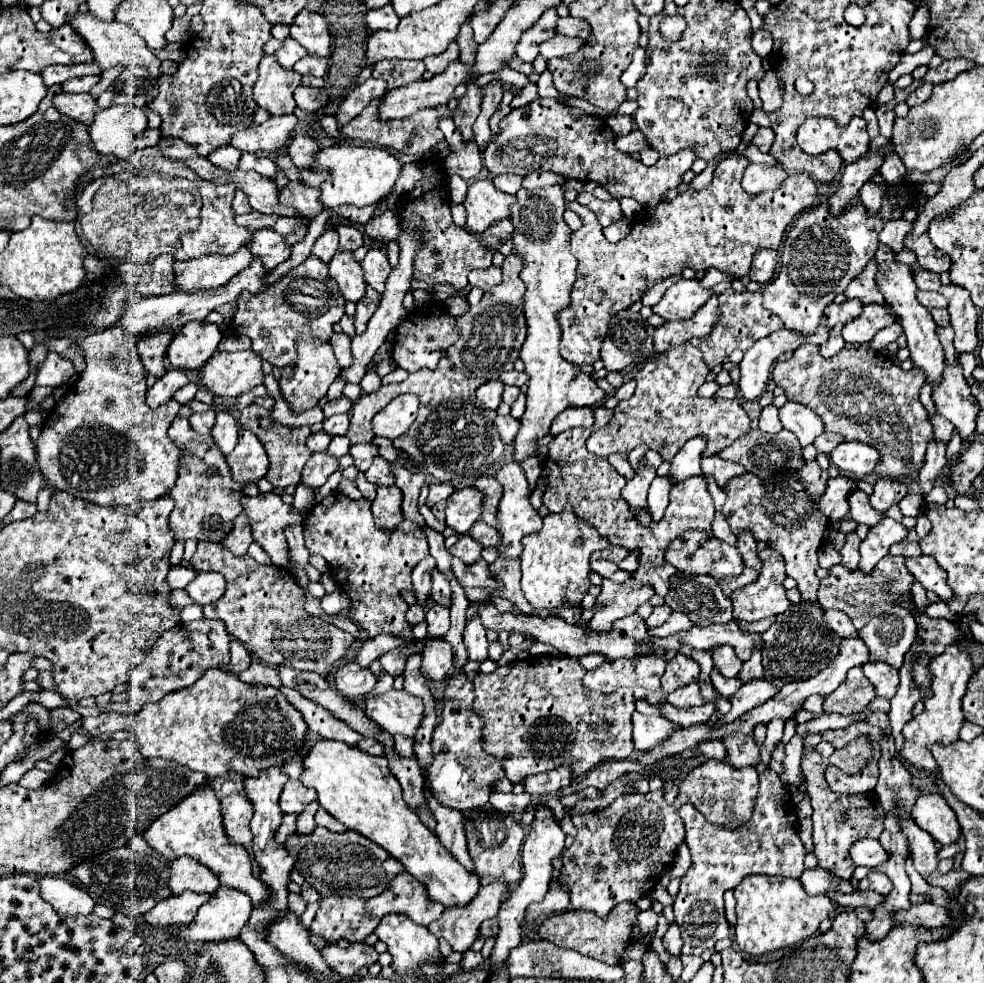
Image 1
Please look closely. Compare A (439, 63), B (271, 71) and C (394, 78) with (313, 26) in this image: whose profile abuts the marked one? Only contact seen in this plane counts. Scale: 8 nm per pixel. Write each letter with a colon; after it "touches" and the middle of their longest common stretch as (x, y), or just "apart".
A: apart
B: apart
C: apart

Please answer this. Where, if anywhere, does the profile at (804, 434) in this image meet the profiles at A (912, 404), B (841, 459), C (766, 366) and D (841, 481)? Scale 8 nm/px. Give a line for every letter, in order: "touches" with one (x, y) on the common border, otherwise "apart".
A: touches (812, 411)
B: apart
C: apart
D: apart

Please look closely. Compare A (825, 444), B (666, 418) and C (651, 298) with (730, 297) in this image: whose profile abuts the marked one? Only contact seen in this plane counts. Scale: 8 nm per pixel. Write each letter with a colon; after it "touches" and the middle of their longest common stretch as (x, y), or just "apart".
A: apart
B: touches (701, 354)
C: apart

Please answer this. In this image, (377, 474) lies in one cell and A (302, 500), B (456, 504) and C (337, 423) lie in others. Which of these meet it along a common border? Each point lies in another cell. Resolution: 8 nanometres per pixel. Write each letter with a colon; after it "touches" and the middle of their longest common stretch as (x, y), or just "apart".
A: apart
B: apart
C: apart

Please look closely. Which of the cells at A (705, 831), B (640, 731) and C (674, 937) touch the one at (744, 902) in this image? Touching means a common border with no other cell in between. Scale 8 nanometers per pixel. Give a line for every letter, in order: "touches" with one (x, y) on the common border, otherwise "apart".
A: touches (765, 874)
B: apart
C: apart

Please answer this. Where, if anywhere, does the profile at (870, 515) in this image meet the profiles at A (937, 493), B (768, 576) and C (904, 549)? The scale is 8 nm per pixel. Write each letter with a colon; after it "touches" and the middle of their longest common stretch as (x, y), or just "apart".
A: apart
B: apart
C: apart

